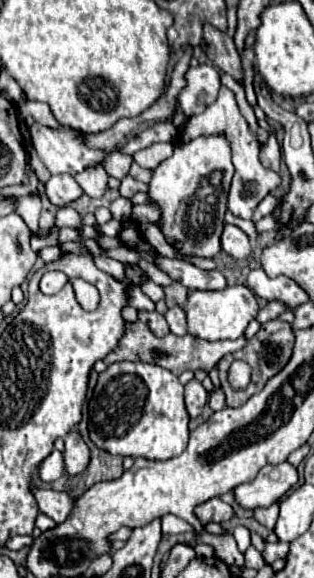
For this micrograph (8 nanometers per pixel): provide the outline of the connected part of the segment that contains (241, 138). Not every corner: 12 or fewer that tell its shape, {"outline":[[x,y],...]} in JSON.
{"outline":[[230,89],[190,117],[180,139],[224,133],[236,167],[228,209],[250,219],[280,185]]}

